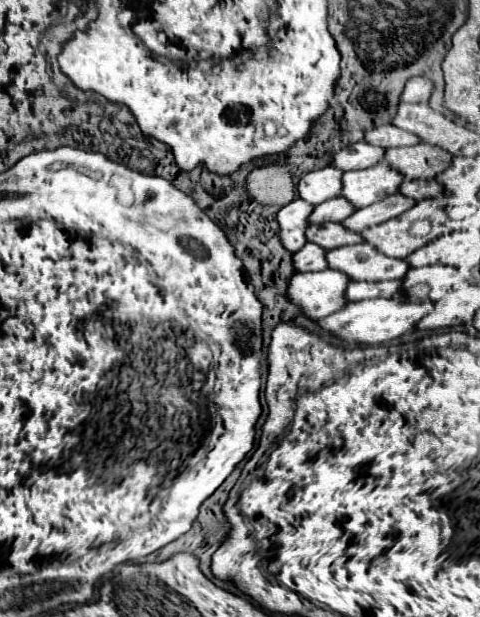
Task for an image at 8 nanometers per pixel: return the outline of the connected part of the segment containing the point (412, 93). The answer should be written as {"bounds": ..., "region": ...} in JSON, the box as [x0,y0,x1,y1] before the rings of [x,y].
{"bounds":[401,79,433,103],"region":[[[411,79],[407,81],[403,93],[401,93],[401,103],[419,103],[419,101],[427,101],[429,93],[433,89],[433,83],[429,79]]]}

